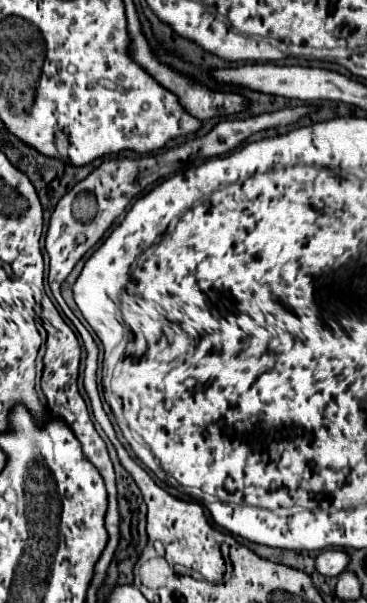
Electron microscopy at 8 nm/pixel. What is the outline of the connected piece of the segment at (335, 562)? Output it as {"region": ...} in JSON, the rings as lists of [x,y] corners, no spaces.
{"region":[[[329,549],[317,557],[317,571],[327,577],[337,577],[347,569],[349,561],[351,561],[351,557],[345,551]]]}

